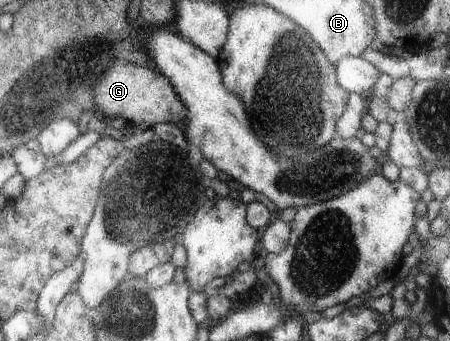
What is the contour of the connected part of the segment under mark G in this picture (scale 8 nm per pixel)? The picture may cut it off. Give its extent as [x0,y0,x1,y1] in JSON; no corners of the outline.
[92,61,184,127]

